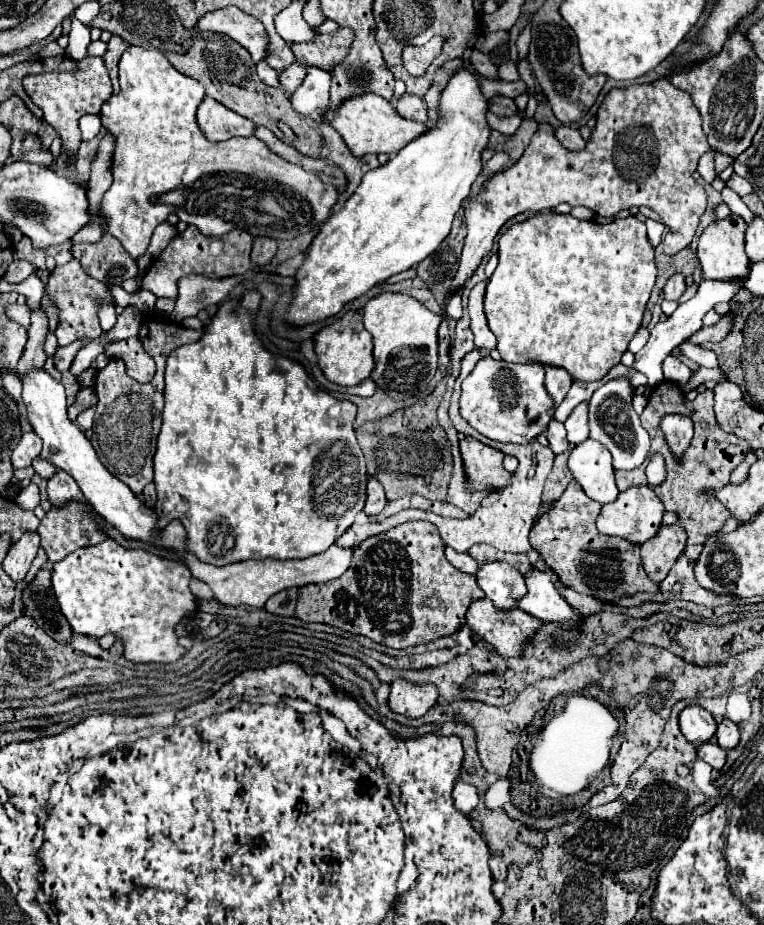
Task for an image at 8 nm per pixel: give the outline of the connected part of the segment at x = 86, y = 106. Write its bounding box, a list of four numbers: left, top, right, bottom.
[24,58,112,154]

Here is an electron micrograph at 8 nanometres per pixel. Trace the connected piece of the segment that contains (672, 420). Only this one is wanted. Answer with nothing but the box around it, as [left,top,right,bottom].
[660,414,692,458]

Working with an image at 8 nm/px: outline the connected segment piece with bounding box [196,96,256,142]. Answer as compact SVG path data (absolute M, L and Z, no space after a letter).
M206 96L198 106L198 124L202 132L206 132L208 140L220 142L228 140L230 136L250 136L254 132L254 124L240 114L232 112L230 108L222 106L214 98Z

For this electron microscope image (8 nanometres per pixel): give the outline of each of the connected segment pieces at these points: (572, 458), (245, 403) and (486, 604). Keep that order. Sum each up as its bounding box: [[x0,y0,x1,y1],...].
[[568,438,618,504],[154,290,366,566],[466,598,540,656]]

